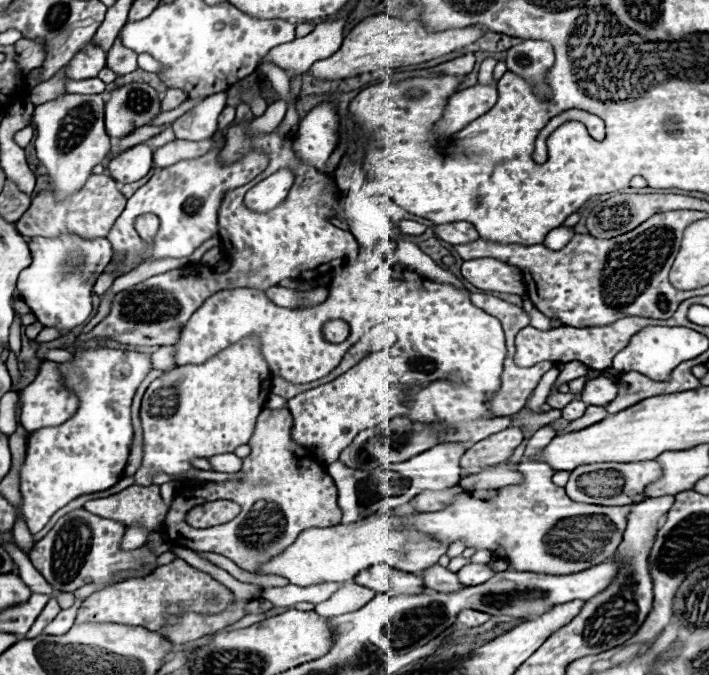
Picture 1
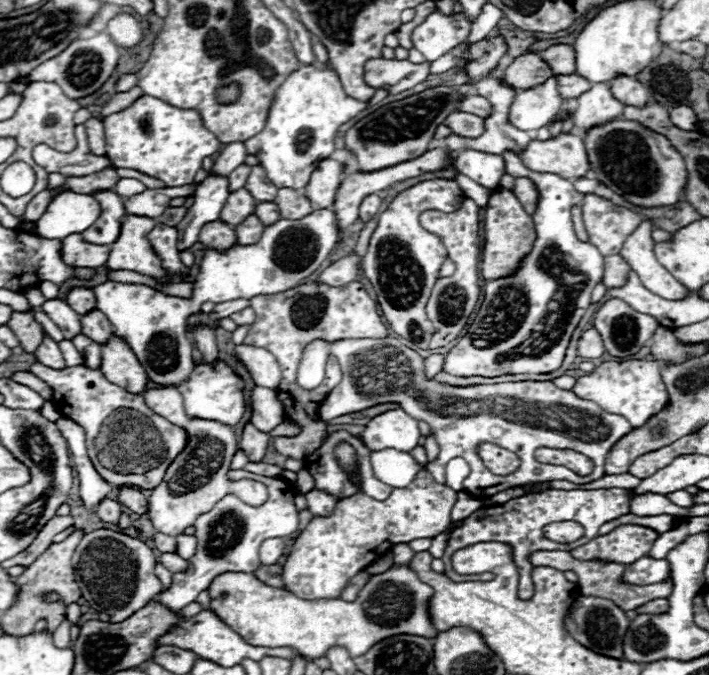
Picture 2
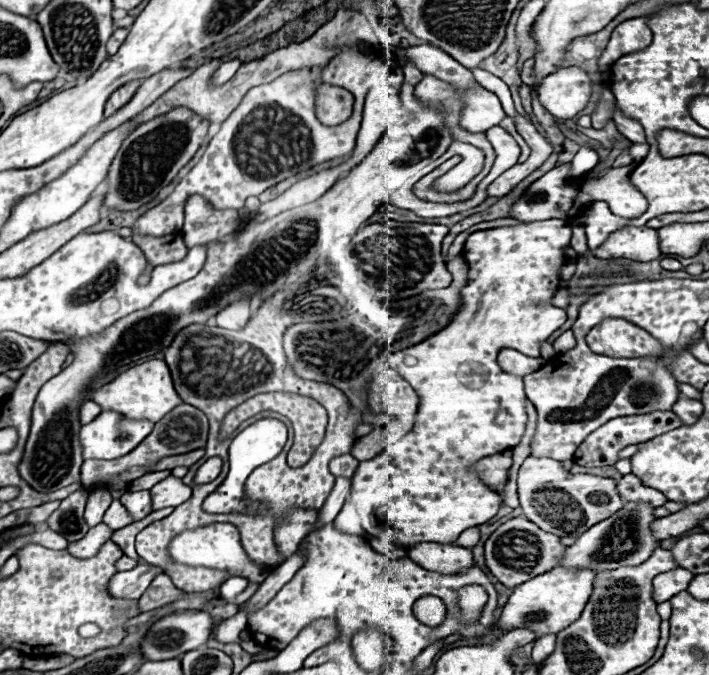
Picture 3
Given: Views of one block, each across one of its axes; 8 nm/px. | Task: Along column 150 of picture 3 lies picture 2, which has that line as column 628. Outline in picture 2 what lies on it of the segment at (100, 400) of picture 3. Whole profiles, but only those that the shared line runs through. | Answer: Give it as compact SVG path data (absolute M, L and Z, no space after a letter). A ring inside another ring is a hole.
M654 360L604 362L592 374L576 378L572 392L584 400L596 402L604 412L624 416L626 420L630 420L632 426L642 426L652 414L660 412L668 402L668 392L660 378L660 364Z

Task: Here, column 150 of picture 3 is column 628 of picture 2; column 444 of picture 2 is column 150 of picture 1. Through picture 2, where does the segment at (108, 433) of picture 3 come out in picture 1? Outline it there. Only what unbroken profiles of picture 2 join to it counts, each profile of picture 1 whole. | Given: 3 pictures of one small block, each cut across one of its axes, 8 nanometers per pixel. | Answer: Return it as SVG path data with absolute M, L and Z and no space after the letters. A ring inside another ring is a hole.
M254 338L232 344L204 364L176 366L156 378L148 386L140 408L144 456L134 474L136 484L148 486L152 470L182 476L194 468L194 458L212 458L248 444L270 388L272 376Z

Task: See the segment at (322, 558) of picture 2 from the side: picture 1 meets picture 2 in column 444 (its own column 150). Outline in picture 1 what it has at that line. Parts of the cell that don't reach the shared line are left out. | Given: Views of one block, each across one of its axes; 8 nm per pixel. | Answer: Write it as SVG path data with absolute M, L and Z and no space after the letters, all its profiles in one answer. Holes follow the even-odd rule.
M132 484L130 488L114 496L90 500L84 504L84 508L96 516L118 520L128 528L138 522L148 530L156 530L158 526L162 526L166 516L166 504L160 498L158 486Z

